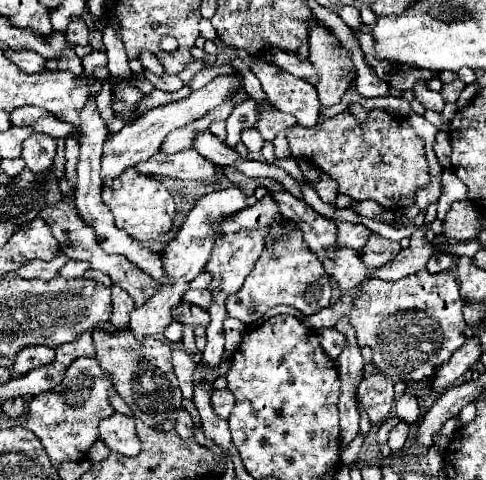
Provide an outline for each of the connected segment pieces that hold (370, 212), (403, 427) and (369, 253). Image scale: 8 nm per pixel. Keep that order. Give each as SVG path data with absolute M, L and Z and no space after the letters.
M363 200L363 202L351 202L349 206L353 212L361 214L361 216L367 216L367 218L377 218L377 214L381 212L381 206L373 200Z
M399 422L391 430L391 434L389 434L389 446L391 446L391 450L399 450L405 444L407 436L409 436L409 424L407 422Z
M371 234L369 242L367 242L365 248L363 248L361 260L363 260L367 266L377 268L377 266L383 266L383 264L391 262L399 252L401 252L401 244L399 244L399 242L385 240L385 238L379 236L379 234Z

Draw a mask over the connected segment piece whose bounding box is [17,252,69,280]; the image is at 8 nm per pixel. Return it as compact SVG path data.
M59 252L59 256L55 260L49 262L41 262L41 260L33 260L27 262L25 266L21 266L21 270L17 270L17 274L21 274L23 278L39 278L39 280L53 280L59 276L59 270L67 264L69 258L65 258L65 254Z

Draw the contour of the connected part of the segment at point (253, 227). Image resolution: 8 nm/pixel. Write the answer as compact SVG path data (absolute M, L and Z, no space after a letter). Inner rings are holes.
M269 194L265 198L261 198L255 206L243 208L241 212L229 216L223 220L221 230L219 230L219 238L215 238L213 244L213 252L205 264L205 272L209 272L213 276L211 284L207 286L207 290L213 296L211 306L207 308L209 316L211 316L211 324L207 326L207 346L203 350L203 364L209 366L219 366L221 362L221 354L223 354L223 344L225 344L225 330L223 330L223 322L227 318L227 296L235 294L245 278L249 276L249 272L253 270L257 258L261 256L263 248L265 248L265 236L269 234L269 220L275 218L279 214L277 210L277 202L273 202L273 198L269 198Z

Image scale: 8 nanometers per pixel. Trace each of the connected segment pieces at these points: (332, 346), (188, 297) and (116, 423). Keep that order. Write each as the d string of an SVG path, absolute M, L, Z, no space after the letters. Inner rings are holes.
M323 328L323 330L319 330L317 336L319 336L319 340L321 340L323 350L329 354L329 358L337 360L339 354L341 354L341 350L343 350L345 336L339 334L339 332L335 332L335 330L331 330L331 328Z
M189 288L189 290L183 294L181 300L183 300L183 302L191 302L191 304L201 306L201 308L209 306L209 294L207 294L207 290L191 290L191 288Z
M113 412L99 426L99 438L113 452L121 452L125 456L139 454L139 438L135 434L135 418L127 418L125 414Z

